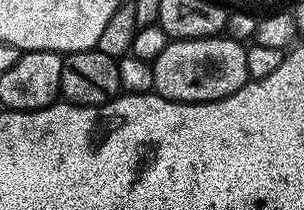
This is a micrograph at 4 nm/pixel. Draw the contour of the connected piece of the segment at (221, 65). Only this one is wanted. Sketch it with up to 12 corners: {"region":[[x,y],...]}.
{"region":[[225,35],[171,40],[154,92],[219,101],[248,80],[247,46]]}

